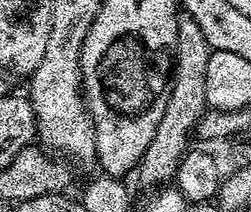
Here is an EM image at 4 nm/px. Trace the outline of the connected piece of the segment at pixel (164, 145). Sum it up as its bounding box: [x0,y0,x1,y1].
[138,16,212,187]

